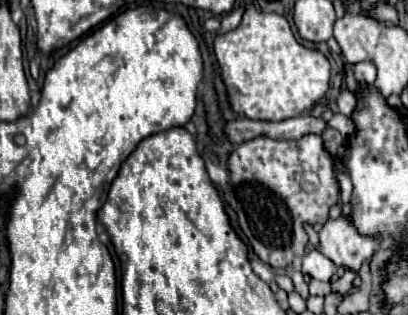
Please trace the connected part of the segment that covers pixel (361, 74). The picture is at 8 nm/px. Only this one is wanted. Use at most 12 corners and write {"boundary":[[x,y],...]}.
{"boundary":[[347,64],[357,82],[375,82],[375,66]]}

